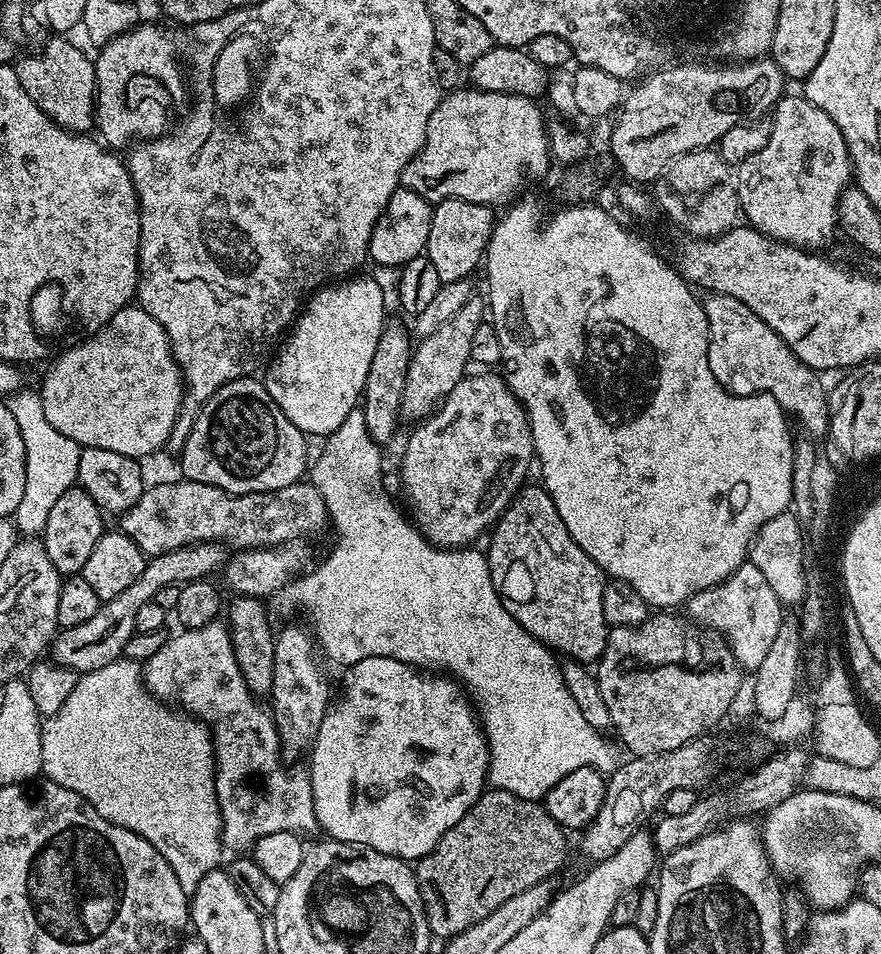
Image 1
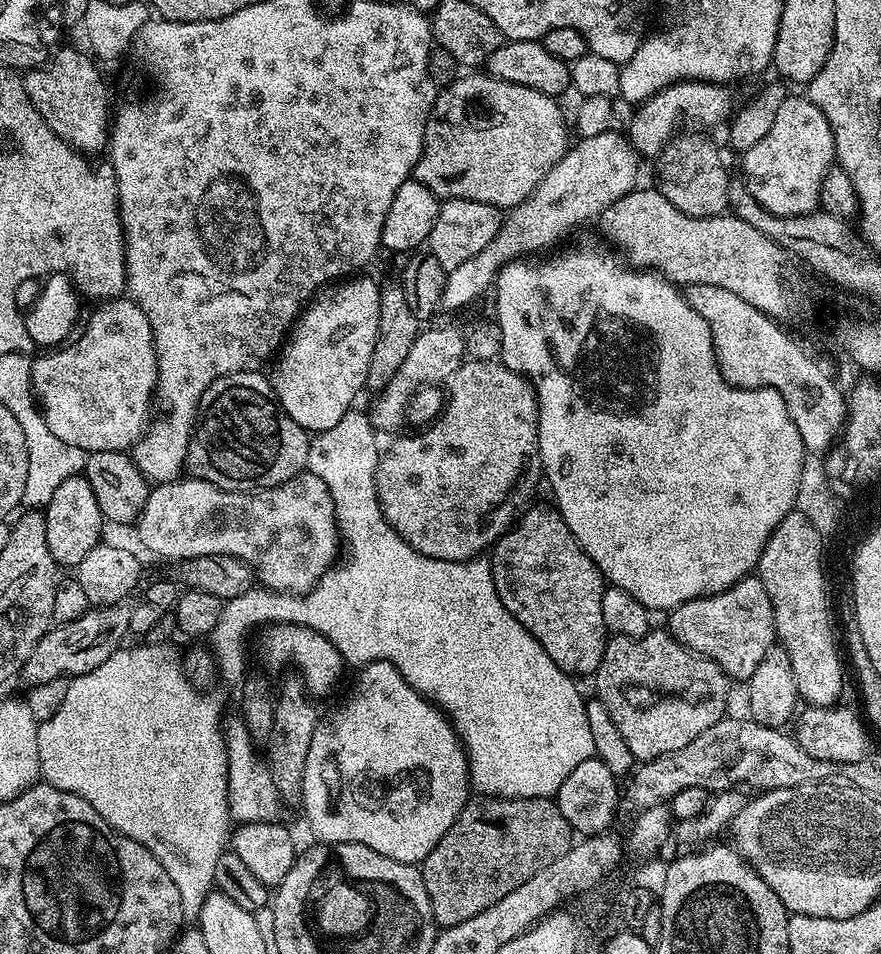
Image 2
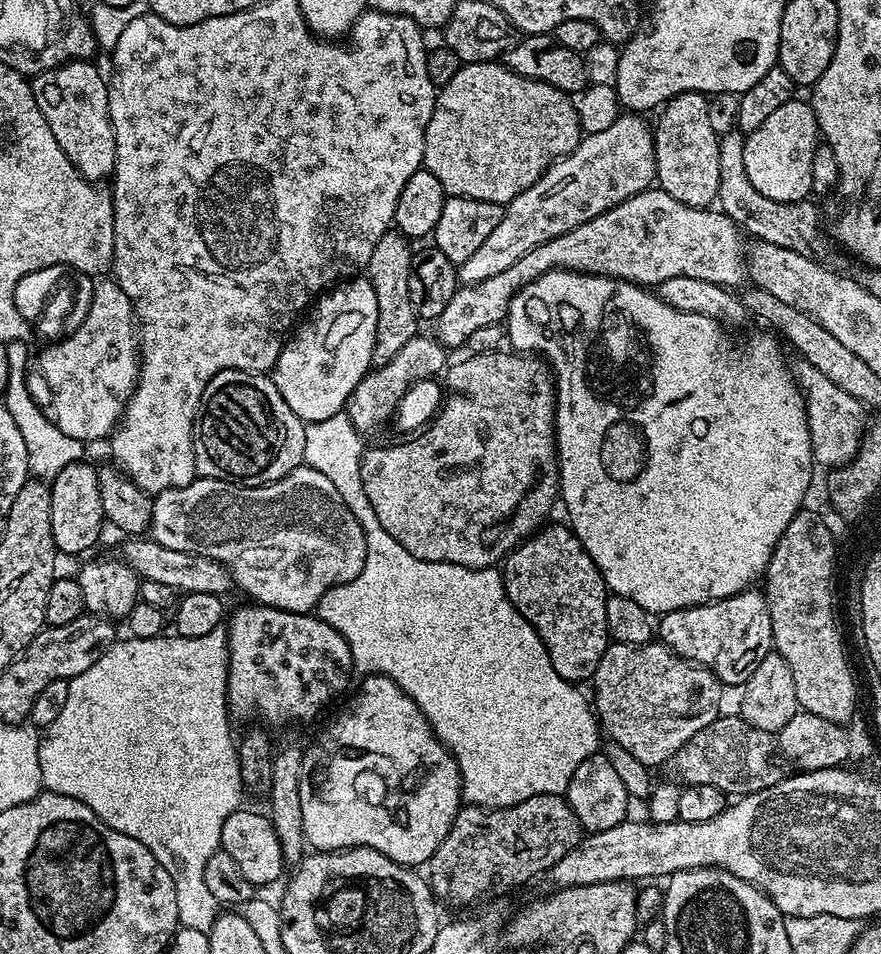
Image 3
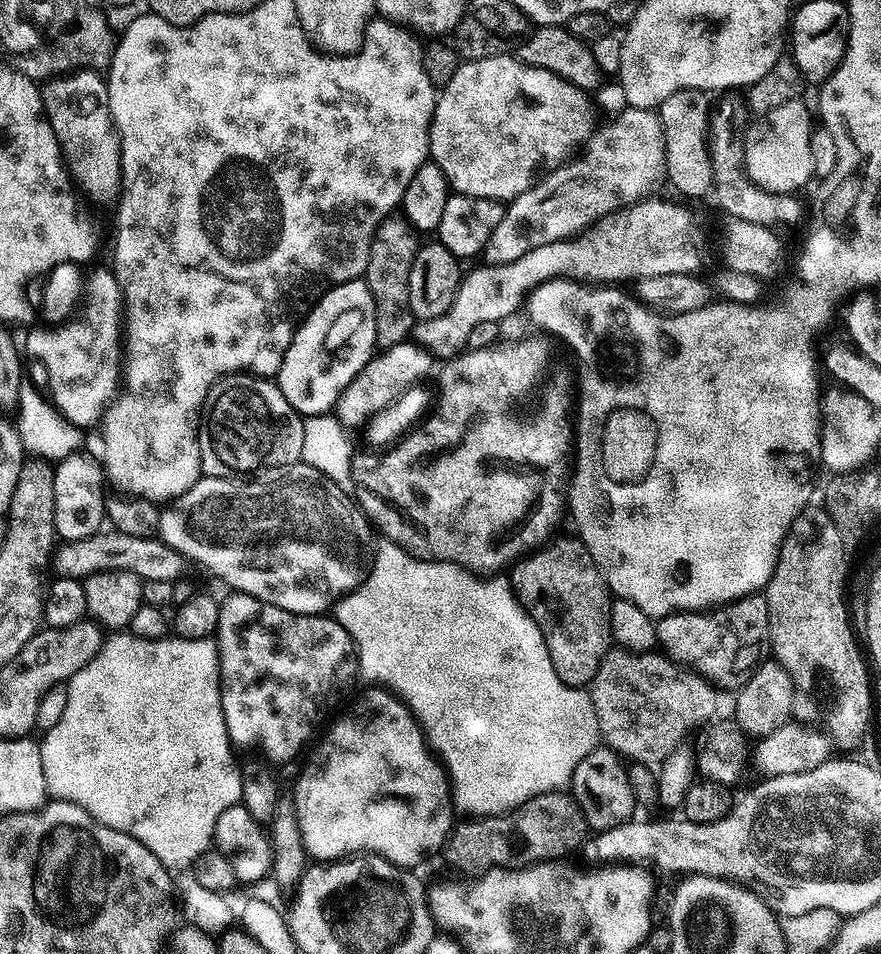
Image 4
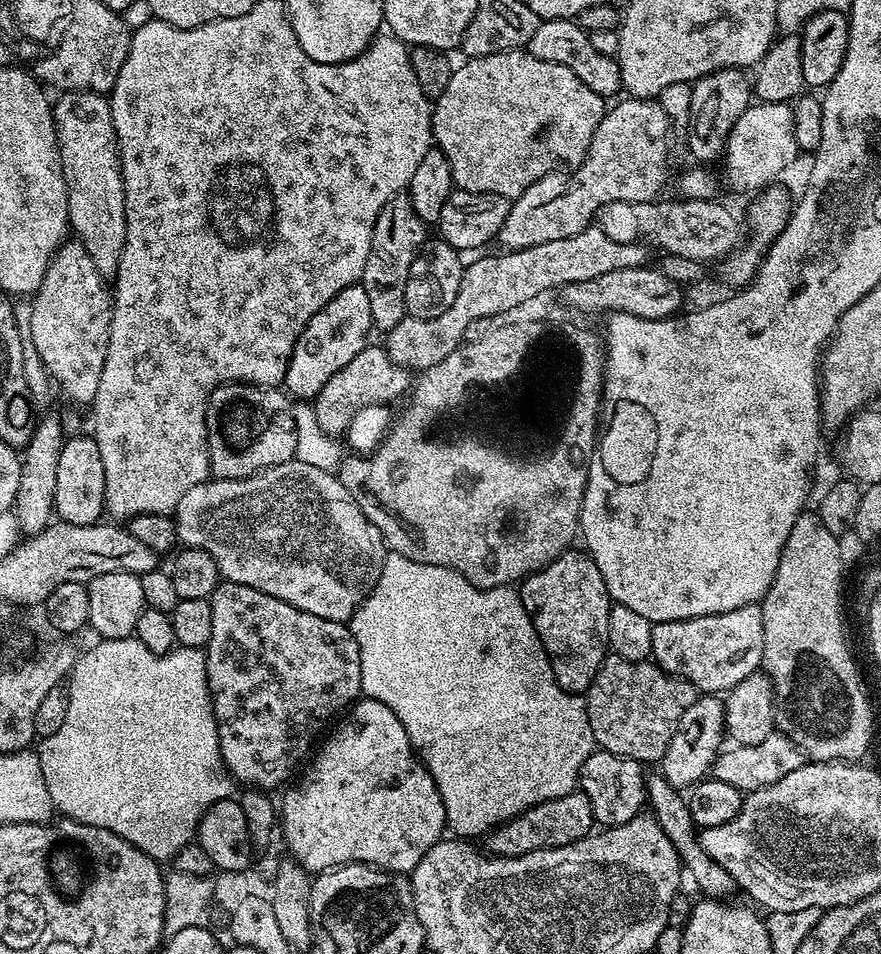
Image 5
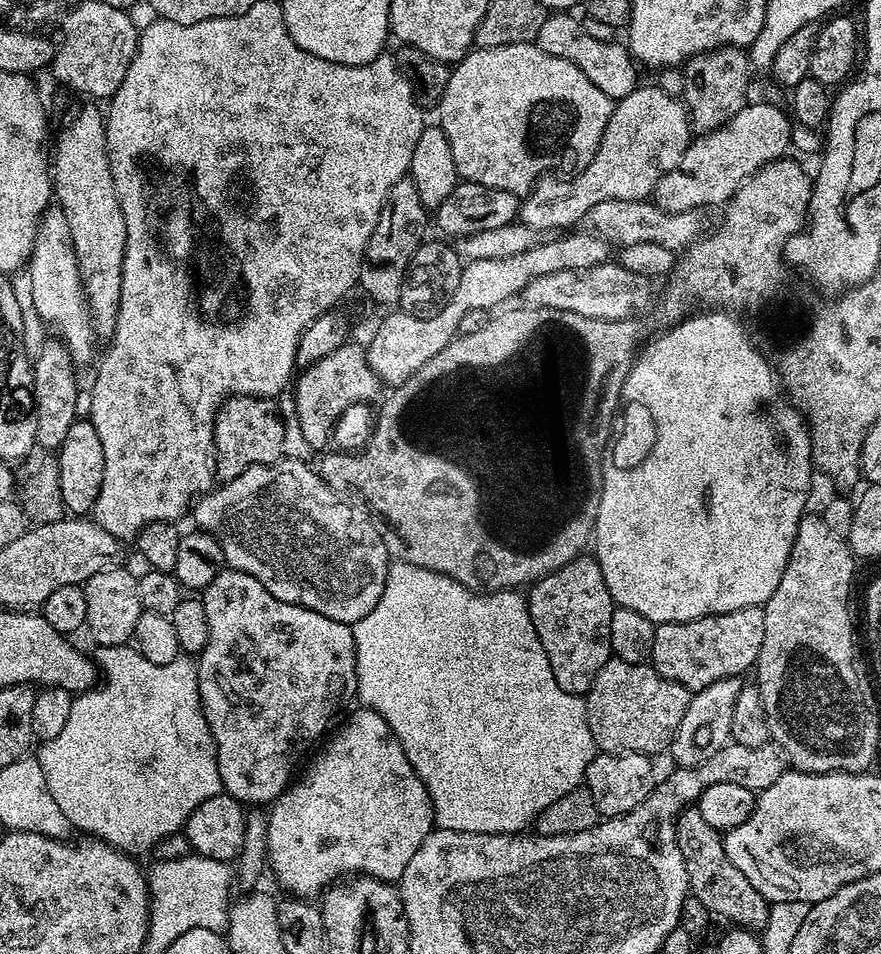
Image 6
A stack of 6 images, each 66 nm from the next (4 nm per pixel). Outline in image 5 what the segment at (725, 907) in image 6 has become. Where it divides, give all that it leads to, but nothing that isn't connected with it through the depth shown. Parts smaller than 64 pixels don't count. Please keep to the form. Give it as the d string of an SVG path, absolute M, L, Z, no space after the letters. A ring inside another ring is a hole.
M656 771L647 773L644 781L645 799L653 816L657 829L669 839L669 845L680 856L681 865L685 868L701 891L700 894L707 899L727 899L731 891L735 891L735 884L730 874L722 869L722 866L714 862L705 854L700 844L695 824L690 818L687 801L670 784L666 782L663 773Z

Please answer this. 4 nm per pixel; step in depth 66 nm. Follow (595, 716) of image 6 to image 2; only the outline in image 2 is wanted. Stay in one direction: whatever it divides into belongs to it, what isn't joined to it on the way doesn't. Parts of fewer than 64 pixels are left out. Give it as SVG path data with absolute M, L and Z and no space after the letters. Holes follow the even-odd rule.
M653 630L642 638L631 640L625 636L612 636L602 654L602 662L594 674L595 695L614 718L622 742L630 746L630 754L643 762L682 750L687 743L693 742L702 731L719 720L725 719L724 703L728 700L729 677L725 676L716 663L695 652L689 652L667 631Z

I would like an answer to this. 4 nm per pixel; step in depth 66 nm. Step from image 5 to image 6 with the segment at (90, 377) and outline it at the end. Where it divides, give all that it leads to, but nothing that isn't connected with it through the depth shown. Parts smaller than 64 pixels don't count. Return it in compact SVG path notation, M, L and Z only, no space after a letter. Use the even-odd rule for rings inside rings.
M49 207L41 216L36 241L32 247L32 258L26 265L26 275L30 278L30 288L34 290L34 310L38 310L41 321L51 331L53 328L56 331L53 333L63 340L73 364L91 365L97 355L98 337L92 325L92 312L84 297L84 284L80 281L78 258L74 254L74 238L70 238L70 226L66 222L63 208Z

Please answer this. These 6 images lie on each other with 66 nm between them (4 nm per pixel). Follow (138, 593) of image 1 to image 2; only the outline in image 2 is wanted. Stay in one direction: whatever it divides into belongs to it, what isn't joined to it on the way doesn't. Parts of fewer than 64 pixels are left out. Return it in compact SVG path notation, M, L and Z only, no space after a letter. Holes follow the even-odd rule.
M127 603L113 604L110 608L93 606L86 614L82 614L82 618L78 618L78 622L66 622L49 628L48 633L38 642L38 646L34 646L34 654L30 654L30 658L26 658L24 667L18 673L19 679L24 679L25 685L28 686L48 684L52 680L81 676L102 666L102 662L106 662L106 658L110 658L110 654L117 652L125 643L124 636L129 635L130 616L131 607Z

